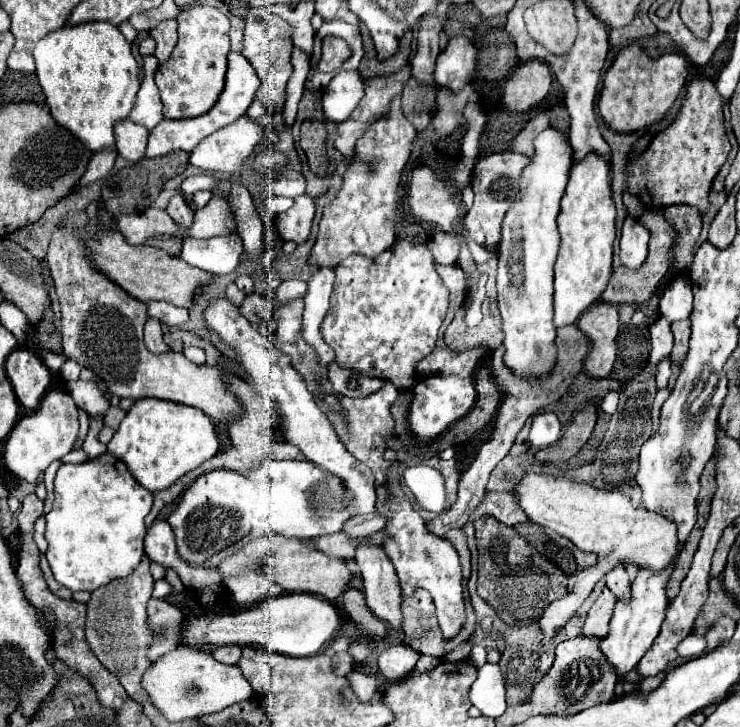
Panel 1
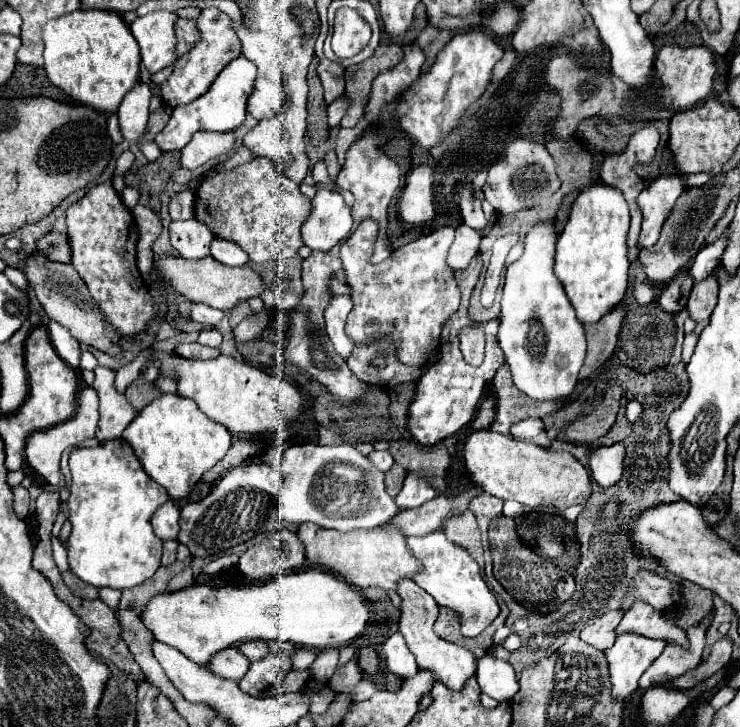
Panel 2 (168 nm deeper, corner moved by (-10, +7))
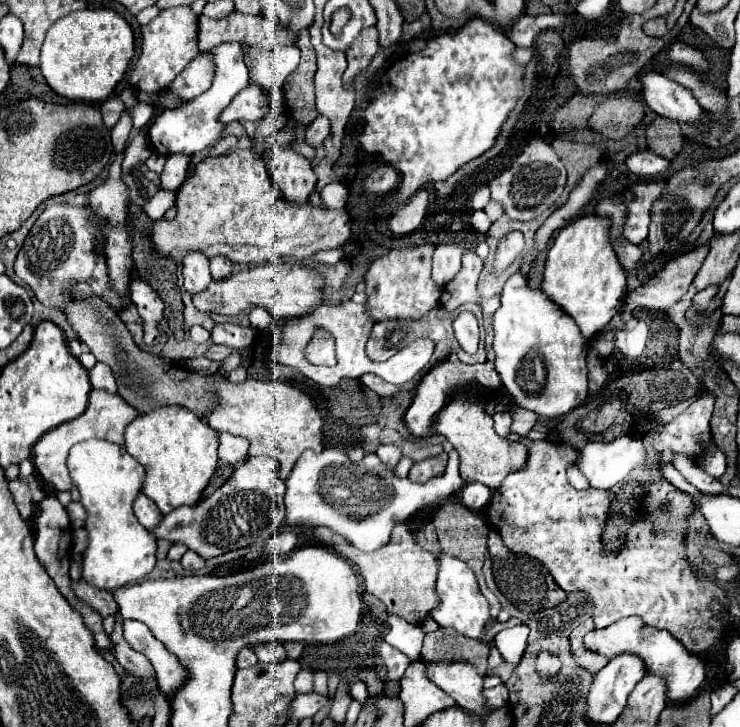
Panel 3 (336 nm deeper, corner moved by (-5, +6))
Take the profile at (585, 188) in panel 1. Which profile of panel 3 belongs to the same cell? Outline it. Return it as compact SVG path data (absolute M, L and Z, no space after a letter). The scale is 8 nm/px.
M597 215L571 221L553 241L543 271L541 291L577 323L585 339L603 331L619 311L627 293L627 277L615 259L607 227L607 221Z

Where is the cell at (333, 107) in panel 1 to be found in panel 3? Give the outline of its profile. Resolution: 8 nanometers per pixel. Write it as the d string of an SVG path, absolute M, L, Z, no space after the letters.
M319 115L315 121L311 121L307 127L305 127L305 141L311 145L311 147L321 147L323 141L329 137L329 129L331 129L331 123L327 117Z

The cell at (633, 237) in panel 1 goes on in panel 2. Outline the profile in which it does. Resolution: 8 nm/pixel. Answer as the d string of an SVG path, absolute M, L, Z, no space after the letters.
M660 176L656 182L648 184L638 196L638 206L642 210L642 232L638 238L640 248L652 248L660 236L668 212L674 208L676 200L684 192L684 184L678 176Z

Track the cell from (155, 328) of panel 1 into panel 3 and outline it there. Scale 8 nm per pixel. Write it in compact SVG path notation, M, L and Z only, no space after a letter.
M211 345L211 349L205 355L211 357L211 359L215 359L215 361L225 361L231 353L235 353L235 349L223 347L223 345Z

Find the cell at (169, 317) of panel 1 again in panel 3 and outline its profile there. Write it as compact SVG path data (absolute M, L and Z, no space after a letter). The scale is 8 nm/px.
M219 323L213 327L211 341L241 351L241 349L247 349L253 345L255 335L257 335L257 329L253 329L253 327L243 327L243 325L235 325L235 323Z

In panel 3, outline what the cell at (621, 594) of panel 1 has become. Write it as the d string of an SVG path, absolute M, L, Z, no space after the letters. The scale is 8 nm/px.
M627 617L627 619L621 619L619 623L605 627L605 629L591 631L585 635L583 645L585 645L585 649L599 653L607 659L613 659L623 653L641 657L641 661L645 665L645 673L663 677L665 697L675 703L691 699L693 693L699 689L699 685L705 681L705 667L697 655L691 655L675 637L671 637L671 633L647 627L639 617Z

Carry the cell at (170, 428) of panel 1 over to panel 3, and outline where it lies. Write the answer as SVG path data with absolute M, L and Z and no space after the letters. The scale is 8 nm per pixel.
M159 407L143 413L125 429L125 449L145 469L141 491L155 501L163 515L181 505L193 507L201 501L201 493L217 469L217 445L217 431L181 407Z

